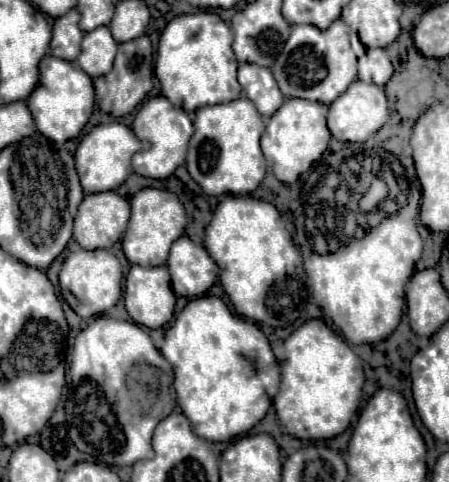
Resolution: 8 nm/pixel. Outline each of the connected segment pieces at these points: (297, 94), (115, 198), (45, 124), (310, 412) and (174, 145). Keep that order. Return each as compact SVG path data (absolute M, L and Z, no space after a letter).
M338 20L330 28L318 30L316 26L292 26L292 34L272 66L272 74L286 98L304 98L322 104L334 102L356 80L356 54L352 52L348 26Z
M118 192L90 194L74 218L74 240L86 248L110 248L126 232L130 204Z
M44 56L40 62L40 84L28 98L30 112L34 116L36 128L56 144L64 144L66 140L76 138L86 122L90 120L90 114L94 110L94 86L90 76L72 62L66 62L62 58Z
M308 320L286 338L280 376L274 408L282 426L292 436L300 440L328 440L350 426L362 396L362 362L322 320Z
M164 96L150 98L140 106L136 120L132 124L132 130L142 142L142 148L132 158L132 168L136 174L154 178L154 180L164 180L172 176L174 170L186 162L186 150L194 134L194 126L188 114L180 108L174 108Z

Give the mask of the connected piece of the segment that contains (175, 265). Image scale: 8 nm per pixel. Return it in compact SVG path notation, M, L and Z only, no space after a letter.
M188 236L178 238L170 248L168 270L176 296L202 296L218 276L218 266L204 246L194 244Z

